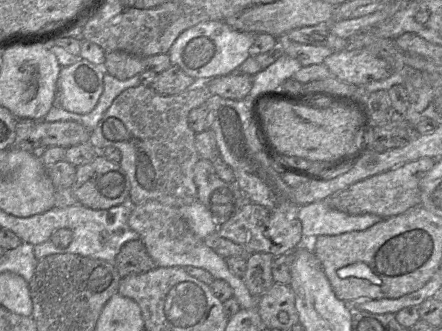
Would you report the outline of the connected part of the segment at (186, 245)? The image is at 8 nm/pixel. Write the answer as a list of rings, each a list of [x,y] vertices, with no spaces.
[[[149,200],[132,206],[128,224],[139,235],[139,239],[145,245],[149,256],[157,267],[194,266],[205,269],[214,279],[224,280],[231,286],[233,296],[241,309],[256,308],[257,299],[249,293],[243,279],[230,271],[226,260],[190,230],[176,206],[163,204],[156,200]]]

